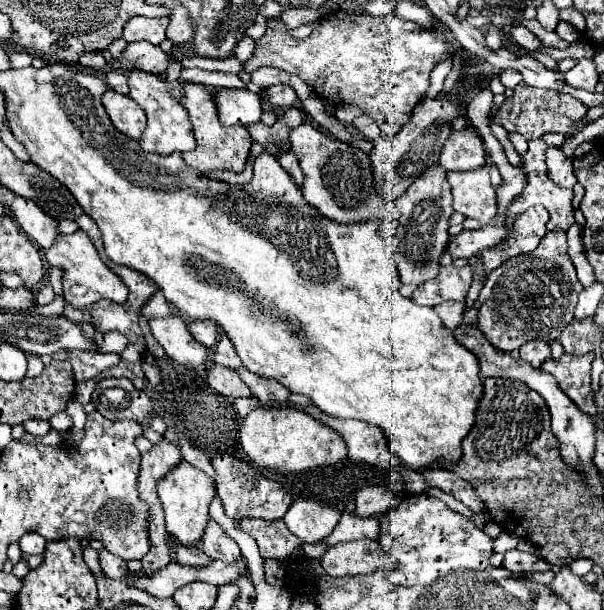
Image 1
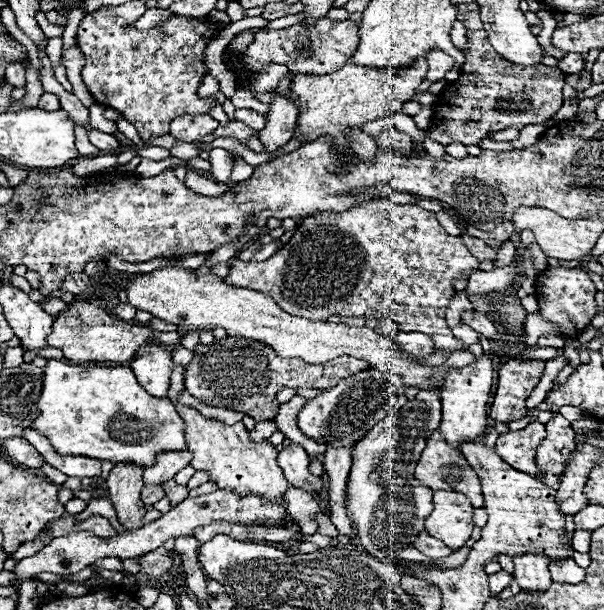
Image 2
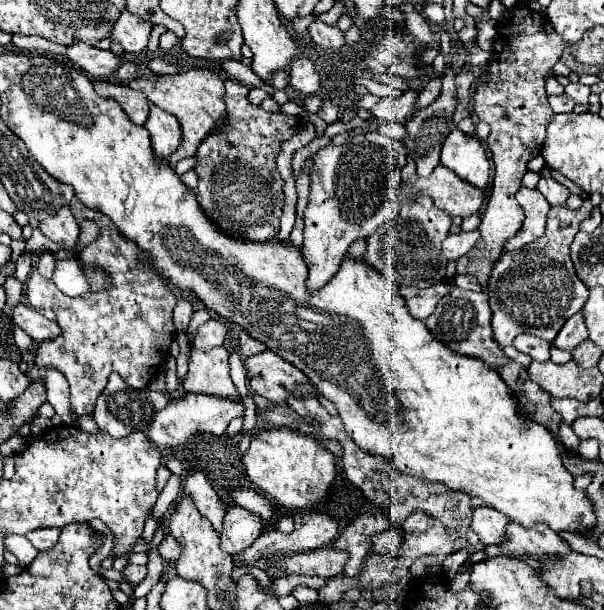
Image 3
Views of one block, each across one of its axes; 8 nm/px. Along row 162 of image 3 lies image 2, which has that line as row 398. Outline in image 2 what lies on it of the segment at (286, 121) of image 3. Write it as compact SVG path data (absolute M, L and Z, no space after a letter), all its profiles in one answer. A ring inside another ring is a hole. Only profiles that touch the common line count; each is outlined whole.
M226 336L208 346L198 344L194 348L194 358L186 366L186 390L198 398L202 404L212 408L226 408L234 412L244 412L252 416L256 422L274 420L278 412L276 394L286 388L318 388L328 390L356 372L368 370L366 360L358 360L352 356L339 356L326 364L306 364L299 358L280 358L276 352L256 340Z

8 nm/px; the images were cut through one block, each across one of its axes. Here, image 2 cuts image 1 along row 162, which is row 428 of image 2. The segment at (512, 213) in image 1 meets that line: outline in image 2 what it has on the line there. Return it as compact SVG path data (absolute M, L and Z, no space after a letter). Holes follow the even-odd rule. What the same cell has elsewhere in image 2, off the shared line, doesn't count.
M530 422L526 428L500 434L496 440L496 452L512 468L542 480L542 470L536 466L536 448L546 438L546 427L540 422Z

